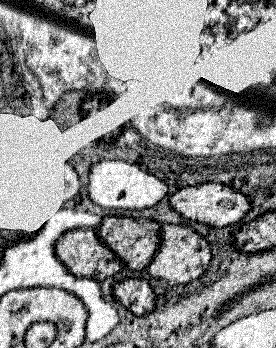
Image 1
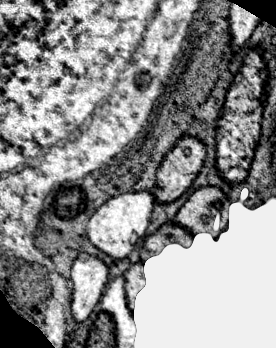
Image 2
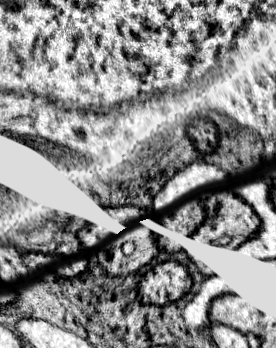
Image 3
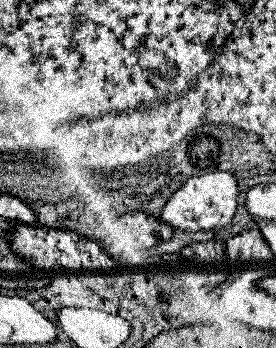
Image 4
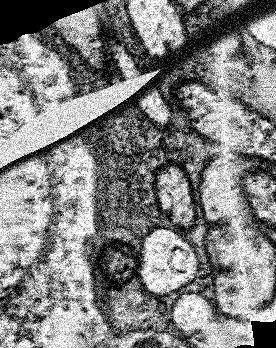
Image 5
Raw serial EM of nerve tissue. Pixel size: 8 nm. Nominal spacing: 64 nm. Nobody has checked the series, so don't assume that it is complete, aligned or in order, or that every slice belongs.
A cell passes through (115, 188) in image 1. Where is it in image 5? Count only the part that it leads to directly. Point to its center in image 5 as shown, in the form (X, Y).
(159, 278)

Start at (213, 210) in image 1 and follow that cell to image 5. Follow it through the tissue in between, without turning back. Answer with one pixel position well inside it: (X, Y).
(174, 193)

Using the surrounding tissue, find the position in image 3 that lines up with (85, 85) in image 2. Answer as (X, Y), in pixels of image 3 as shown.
(108, 81)

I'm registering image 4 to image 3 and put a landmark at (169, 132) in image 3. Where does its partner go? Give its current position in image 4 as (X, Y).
(168, 156)

